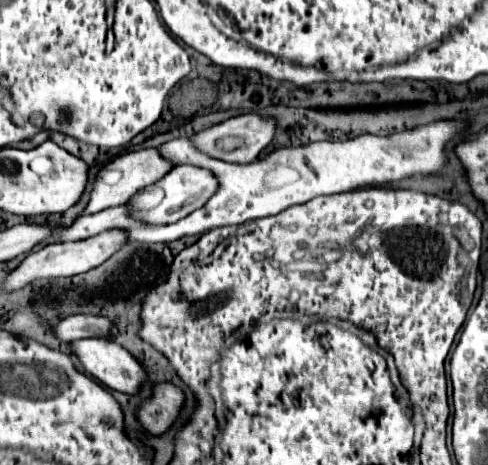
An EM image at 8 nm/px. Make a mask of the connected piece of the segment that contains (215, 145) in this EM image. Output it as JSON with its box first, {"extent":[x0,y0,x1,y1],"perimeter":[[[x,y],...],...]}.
{"extent":[192,114,276,162],"perimeter":[[[240,114],[196,132],[192,136],[192,144],[210,158],[218,158],[226,162],[252,162],[274,138],[274,128],[276,122],[272,118],[262,118],[258,114]]]}

